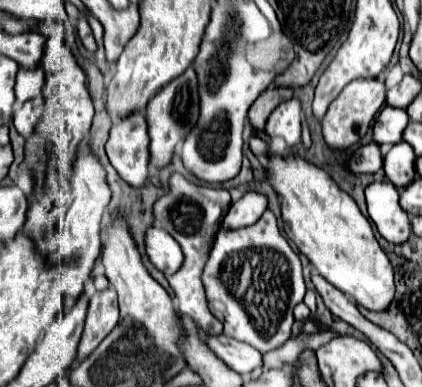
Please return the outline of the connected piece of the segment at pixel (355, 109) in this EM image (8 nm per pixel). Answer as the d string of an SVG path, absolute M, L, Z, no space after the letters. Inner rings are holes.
M356 78L356 82L350 82L342 94L330 104L326 116L322 118L322 132L324 140L330 148L344 150L358 142L370 128L370 122L378 114L386 100L386 86L378 78Z

